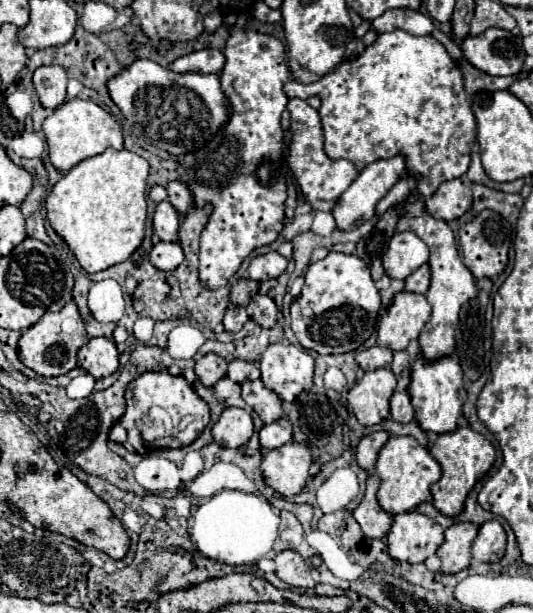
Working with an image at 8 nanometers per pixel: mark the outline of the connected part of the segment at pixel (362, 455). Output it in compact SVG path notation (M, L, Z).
M376 431L376 433L370 433L370 435L362 437L362 441L358 443L358 449L356 449L358 465L362 469L366 469L368 473L374 473L378 453L388 439L390 439L390 433L386 433L386 431Z

